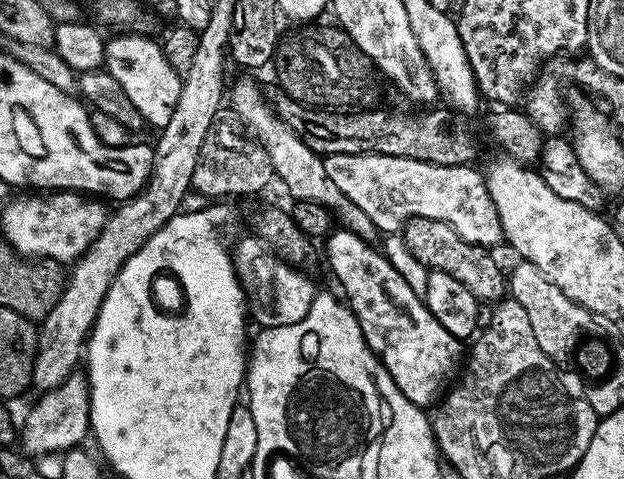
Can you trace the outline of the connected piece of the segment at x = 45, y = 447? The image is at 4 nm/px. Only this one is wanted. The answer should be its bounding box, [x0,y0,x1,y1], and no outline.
[21,373,91,457]

